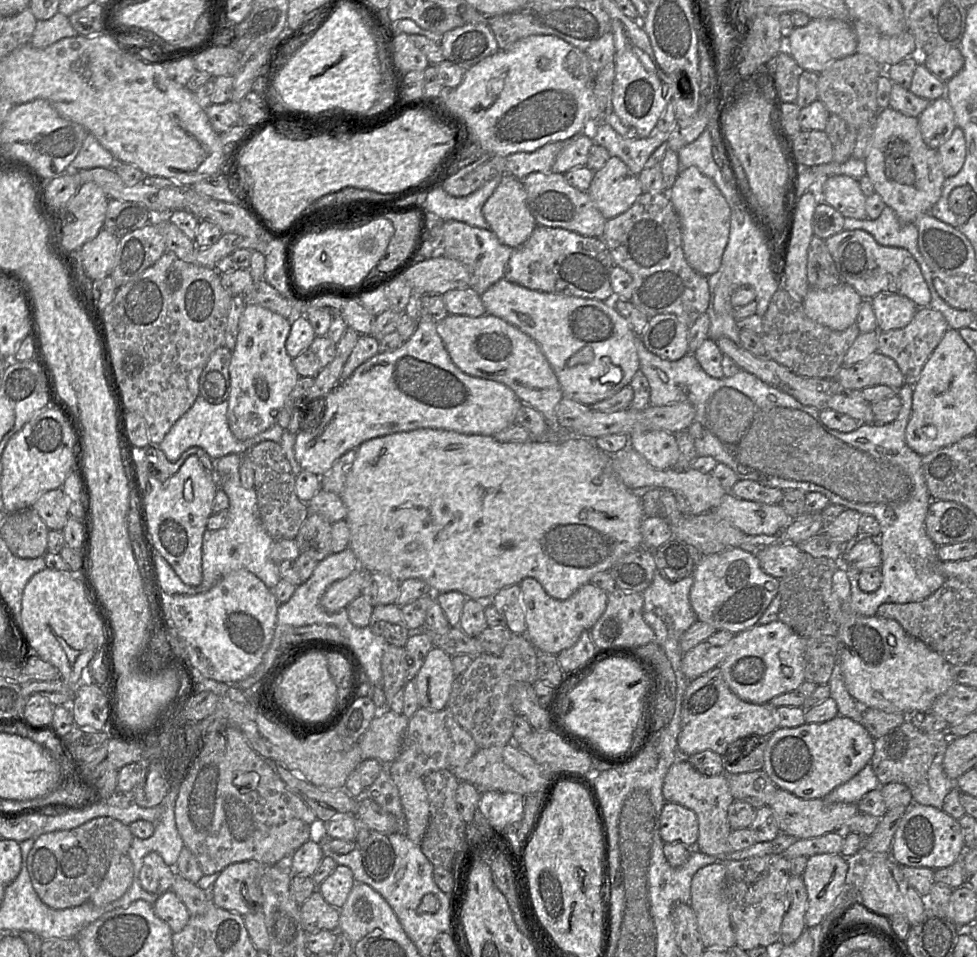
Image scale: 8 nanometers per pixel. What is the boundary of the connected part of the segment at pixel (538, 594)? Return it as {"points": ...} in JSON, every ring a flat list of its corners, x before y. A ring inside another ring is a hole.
{"points":[[533,577,524,578,519,586,524,606,526,636,539,653,558,655,562,650,573,646,583,631,594,626,607,606,607,593,589,582,566,600,549,596]]}

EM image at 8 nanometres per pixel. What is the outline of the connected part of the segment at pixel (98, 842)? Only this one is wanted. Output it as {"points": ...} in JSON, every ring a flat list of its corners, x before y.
{"points":[[97,817,70,830,38,836,27,857,27,869,34,890,53,909,84,904,98,889,111,860,128,854,133,837,129,825,111,817]]}

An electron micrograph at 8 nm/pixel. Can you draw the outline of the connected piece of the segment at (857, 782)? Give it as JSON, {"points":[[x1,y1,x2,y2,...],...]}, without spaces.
{"points":[[869,763,853,778,836,787,823,799,832,803,858,803,865,794,880,788,880,786,882,785,880,785,880,782]]}

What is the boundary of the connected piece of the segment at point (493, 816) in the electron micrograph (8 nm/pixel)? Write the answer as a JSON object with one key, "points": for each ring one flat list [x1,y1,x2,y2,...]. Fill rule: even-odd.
{"points":[[485,791,481,793,478,809,485,816,493,830,504,839,505,828,522,820,524,798,514,792]]}

